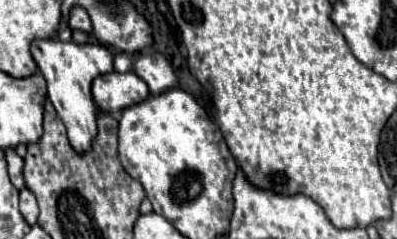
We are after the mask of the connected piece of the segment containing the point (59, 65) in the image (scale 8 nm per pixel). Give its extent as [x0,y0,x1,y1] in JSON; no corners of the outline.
[31,36,113,152]

